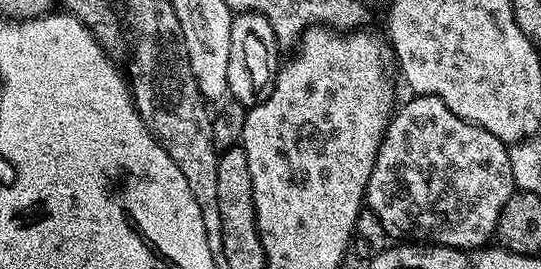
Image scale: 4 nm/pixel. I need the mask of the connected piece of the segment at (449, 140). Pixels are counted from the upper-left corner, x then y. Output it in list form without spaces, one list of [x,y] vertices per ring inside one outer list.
[[[416,94],[411,98],[413,100],[408,100],[405,104],[403,101],[403,103],[395,109],[392,121],[388,123],[388,128],[384,131],[384,137],[378,150],[378,158],[374,162],[374,170],[370,174],[366,208],[378,216],[379,221],[382,222],[382,226],[385,227],[386,234],[393,241],[427,242],[432,246],[462,248],[465,250],[483,248],[493,239],[502,206],[506,206],[506,202],[512,197],[513,191],[516,188],[516,183],[512,177],[510,158],[508,157],[510,151],[509,145],[505,144],[503,140],[494,138],[494,134],[490,134],[490,130],[486,130],[482,126],[471,124],[462,118],[458,118],[458,114],[454,114],[448,109],[437,96],[422,96]]]

